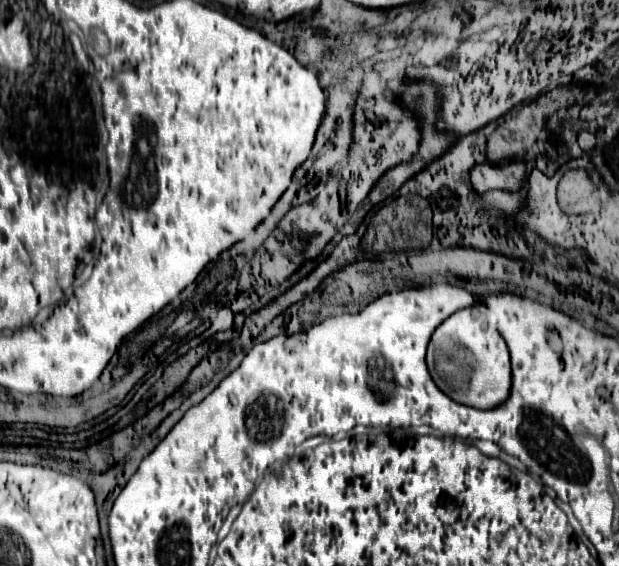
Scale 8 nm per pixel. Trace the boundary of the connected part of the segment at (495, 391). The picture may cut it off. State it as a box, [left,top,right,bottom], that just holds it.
[426,304,510,410]

